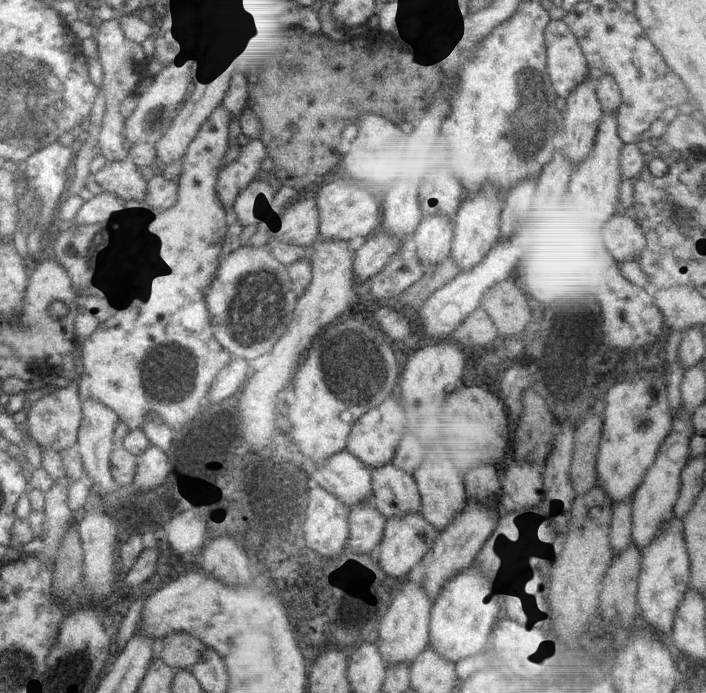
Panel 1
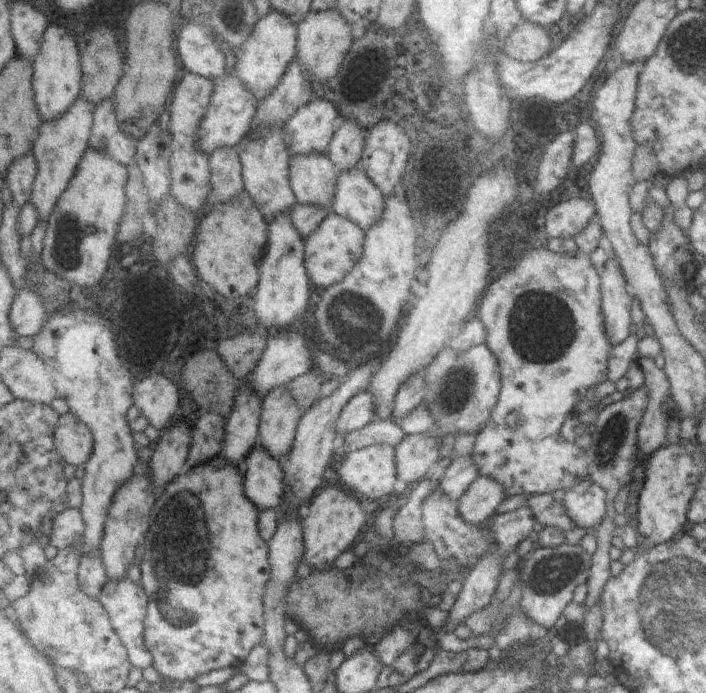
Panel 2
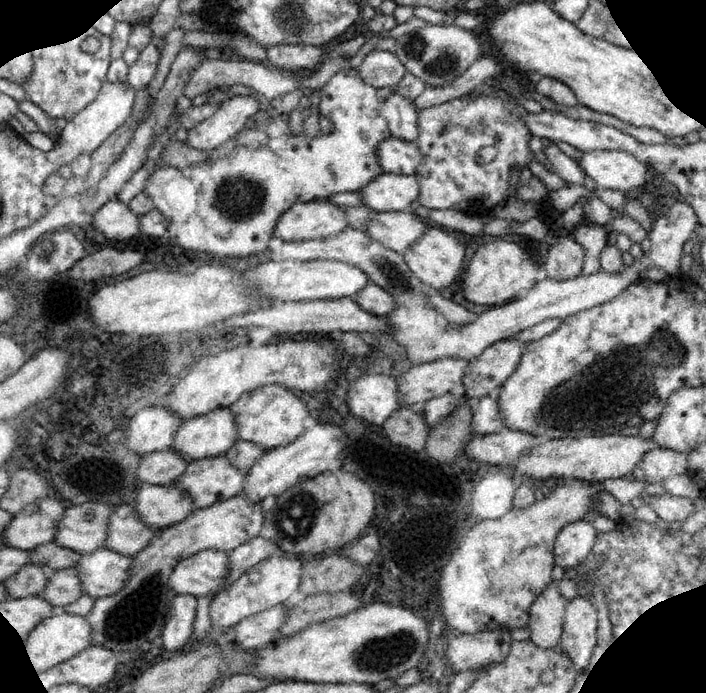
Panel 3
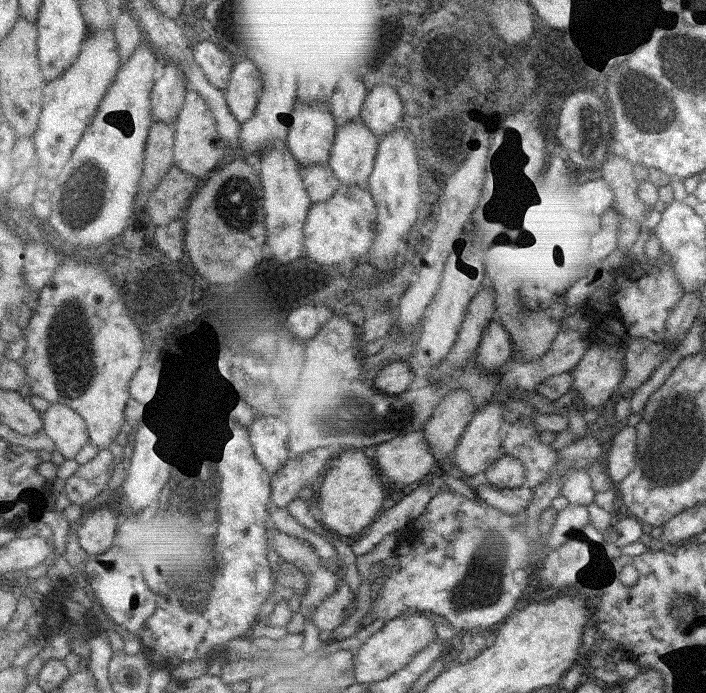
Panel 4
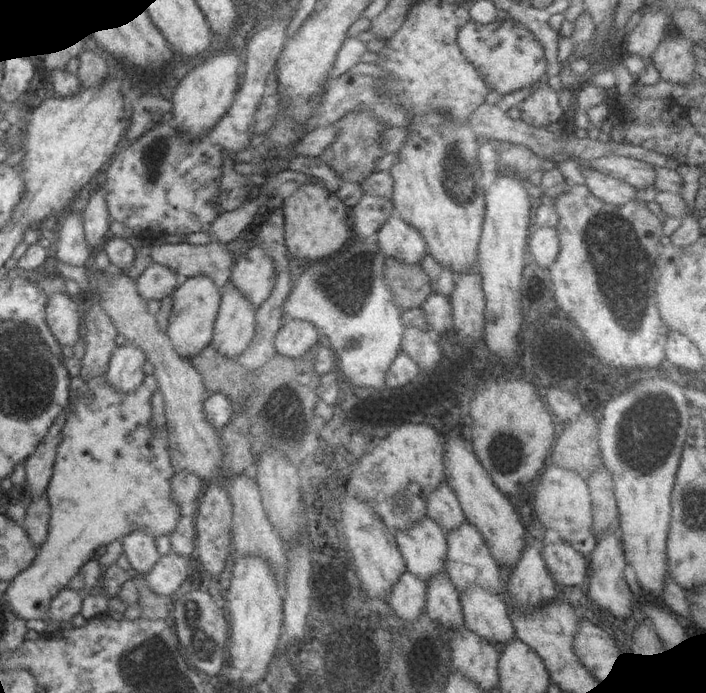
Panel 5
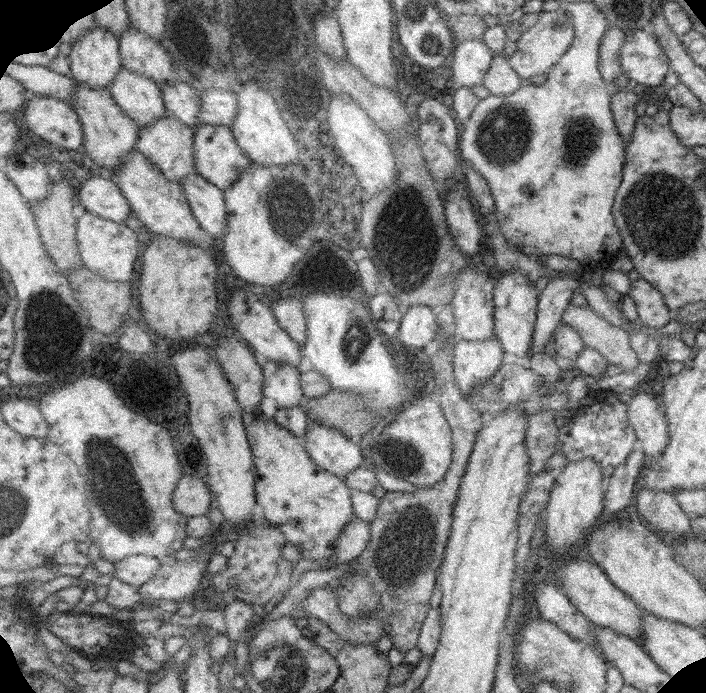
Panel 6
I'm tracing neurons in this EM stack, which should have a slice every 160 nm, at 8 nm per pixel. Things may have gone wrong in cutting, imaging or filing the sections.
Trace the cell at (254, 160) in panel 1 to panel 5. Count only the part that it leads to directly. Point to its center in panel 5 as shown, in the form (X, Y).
(155, 281)

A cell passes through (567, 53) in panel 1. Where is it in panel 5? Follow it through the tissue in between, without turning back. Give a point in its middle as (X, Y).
(506, 57)

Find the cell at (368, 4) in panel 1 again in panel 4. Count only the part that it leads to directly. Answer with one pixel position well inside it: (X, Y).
(386, 653)

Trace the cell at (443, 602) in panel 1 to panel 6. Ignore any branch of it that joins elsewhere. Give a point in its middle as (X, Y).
(97, 60)

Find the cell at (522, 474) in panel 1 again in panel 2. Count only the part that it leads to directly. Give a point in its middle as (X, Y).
(192, 170)

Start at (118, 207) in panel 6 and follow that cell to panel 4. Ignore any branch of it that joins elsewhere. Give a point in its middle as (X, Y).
(219, 65)

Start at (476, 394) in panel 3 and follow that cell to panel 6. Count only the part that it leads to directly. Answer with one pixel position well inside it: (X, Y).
(333, 451)

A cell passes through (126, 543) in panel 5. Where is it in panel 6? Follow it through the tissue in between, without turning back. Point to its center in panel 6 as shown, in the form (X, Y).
(503, 79)

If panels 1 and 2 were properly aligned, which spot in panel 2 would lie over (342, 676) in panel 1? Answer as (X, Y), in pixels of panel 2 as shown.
(375, 18)

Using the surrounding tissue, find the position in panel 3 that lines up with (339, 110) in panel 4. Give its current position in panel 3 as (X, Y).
(157, 480)

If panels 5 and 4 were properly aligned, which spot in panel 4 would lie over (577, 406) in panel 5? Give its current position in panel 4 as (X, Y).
(159, 219)

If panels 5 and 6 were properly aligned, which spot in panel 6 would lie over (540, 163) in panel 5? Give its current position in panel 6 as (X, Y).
(225, 574)

